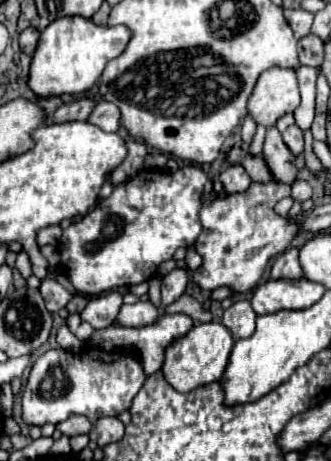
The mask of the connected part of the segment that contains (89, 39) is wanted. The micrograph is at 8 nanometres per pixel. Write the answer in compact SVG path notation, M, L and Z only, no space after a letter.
M81 16L59 18L39 34L27 84L41 98L87 92L101 78L105 64L125 50L129 38L131 32L125 26L97 26Z

